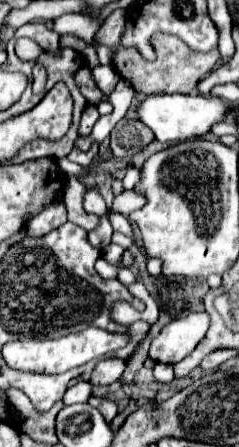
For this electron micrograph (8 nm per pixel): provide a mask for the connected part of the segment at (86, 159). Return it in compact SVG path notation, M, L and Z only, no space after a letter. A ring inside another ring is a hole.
M92 146L88 152L82 152L82 150L74 148L74 150L68 154L68 160L86 168L86 166L90 166L90 164L92 164L92 160L94 160L94 156L96 156L96 154L98 154L98 146Z

